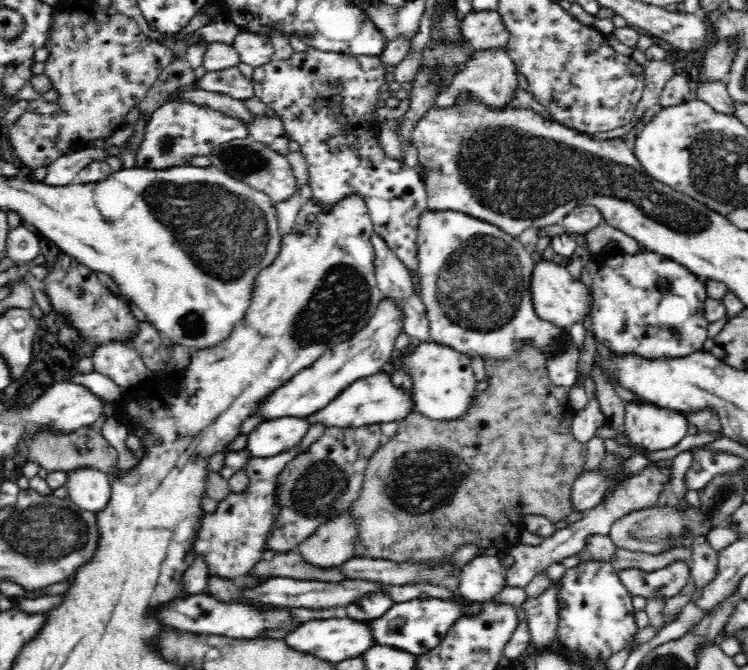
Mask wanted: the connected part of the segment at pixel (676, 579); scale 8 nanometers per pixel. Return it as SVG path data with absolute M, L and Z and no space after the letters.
M674 562L662 573L622 568L617 570L616 575L632 596L646 599L676 596L691 579L689 565L685 562Z

